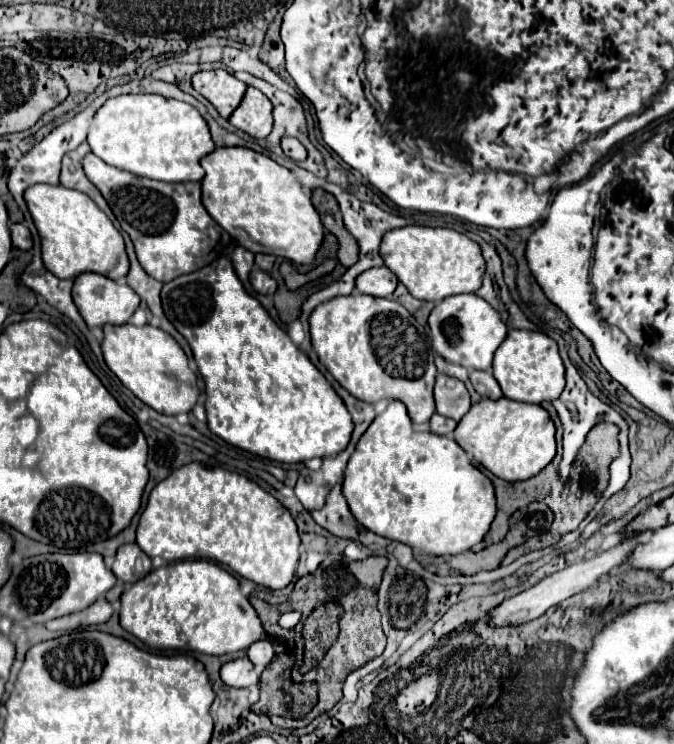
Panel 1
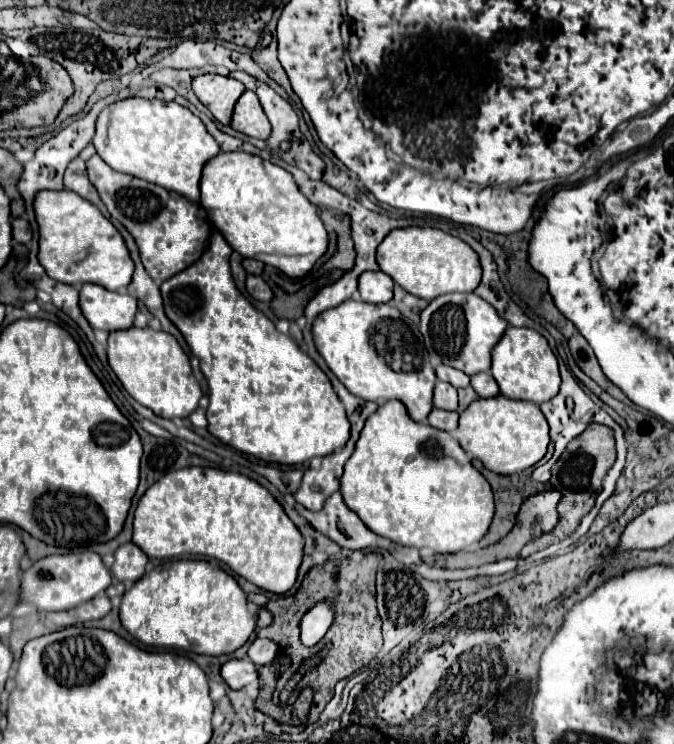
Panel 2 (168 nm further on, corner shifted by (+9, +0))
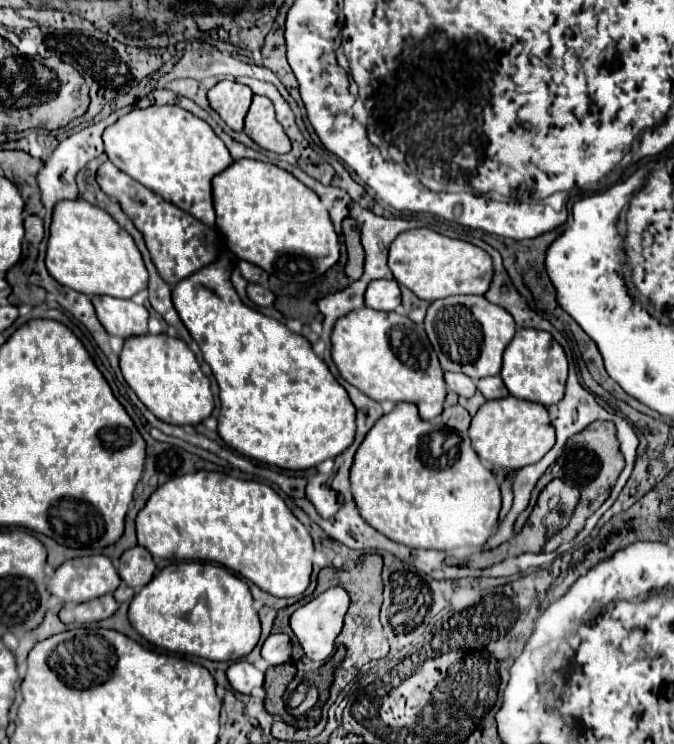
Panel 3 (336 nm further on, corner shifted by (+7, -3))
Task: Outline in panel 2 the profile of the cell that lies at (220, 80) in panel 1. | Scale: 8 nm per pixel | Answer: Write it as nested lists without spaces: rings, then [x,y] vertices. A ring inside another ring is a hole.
[[[220,74],[196,76],[192,88],[198,100],[212,112],[212,116],[220,124],[230,124],[234,104],[240,98],[240,94],[246,90],[244,84],[240,84],[238,80]]]

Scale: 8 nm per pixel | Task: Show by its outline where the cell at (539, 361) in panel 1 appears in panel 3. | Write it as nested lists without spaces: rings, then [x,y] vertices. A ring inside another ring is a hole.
[[[518,329],[514,339],[504,351],[504,365],[502,365],[500,377],[504,379],[510,395],[550,407],[564,397],[564,387],[568,377],[568,359],[562,345],[548,331]]]

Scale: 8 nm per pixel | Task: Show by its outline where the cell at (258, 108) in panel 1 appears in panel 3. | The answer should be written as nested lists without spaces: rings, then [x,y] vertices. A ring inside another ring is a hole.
[[[254,95],[250,111],[246,115],[244,133],[266,151],[274,151],[274,153],[290,151],[290,139],[284,133],[282,125],[276,121],[274,105],[266,97]]]

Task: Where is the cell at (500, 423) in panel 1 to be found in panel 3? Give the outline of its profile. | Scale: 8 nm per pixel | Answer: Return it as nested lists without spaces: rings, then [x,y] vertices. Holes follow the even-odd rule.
[[[512,395],[498,401],[486,401],[478,409],[478,413],[472,417],[470,439],[480,459],[516,471],[542,459],[542,455],[546,455],[546,451],[556,441],[548,409],[540,403],[518,399]]]

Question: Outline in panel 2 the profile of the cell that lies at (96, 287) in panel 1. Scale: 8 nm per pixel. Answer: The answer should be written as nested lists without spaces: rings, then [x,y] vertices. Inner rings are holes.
[[[98,284],[80,286],[80,310],[92,328],[106,332],[126,330],[136,314],[136,298],[130,294],[110,292]]]

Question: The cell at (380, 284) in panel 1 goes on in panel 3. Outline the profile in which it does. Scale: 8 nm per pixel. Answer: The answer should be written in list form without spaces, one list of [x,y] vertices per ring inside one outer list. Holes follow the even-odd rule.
[[[378,279],[366,289],[366,307],[376,311],[396,311],[400,307],[400,287],[396,281]]]

